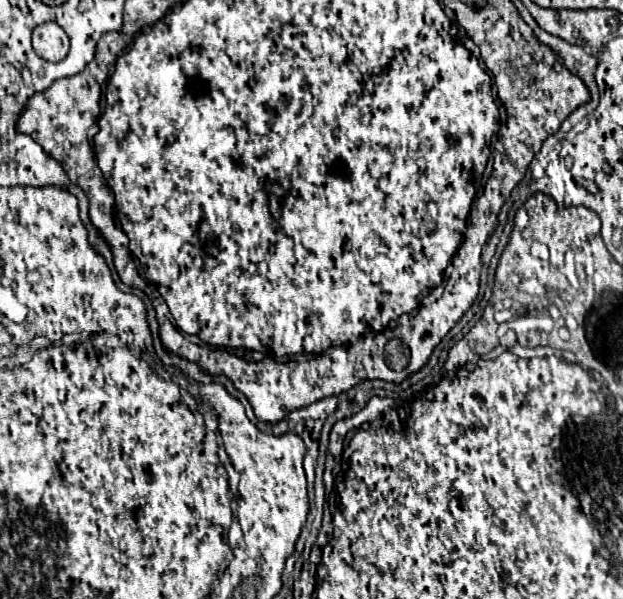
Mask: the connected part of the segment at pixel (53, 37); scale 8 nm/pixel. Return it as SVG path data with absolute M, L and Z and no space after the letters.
M45 22L33 30L33 48L43 60L59 62L69 52L69 38L57 22Z

